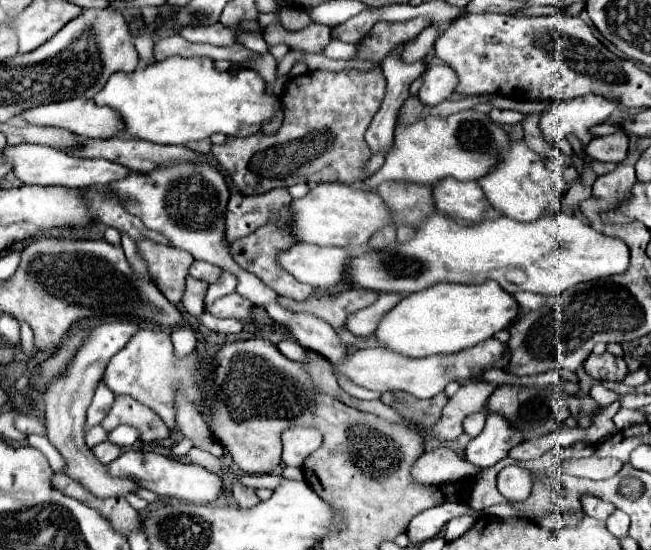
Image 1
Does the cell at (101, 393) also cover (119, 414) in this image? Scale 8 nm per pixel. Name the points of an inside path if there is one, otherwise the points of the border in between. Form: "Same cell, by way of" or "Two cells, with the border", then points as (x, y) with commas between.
Two cells, with the border (100, 424), (108, 414), (108, 411), (110, 411), (110, 409), (112, 408), (113, 402), (115, 401), (115, 396)

